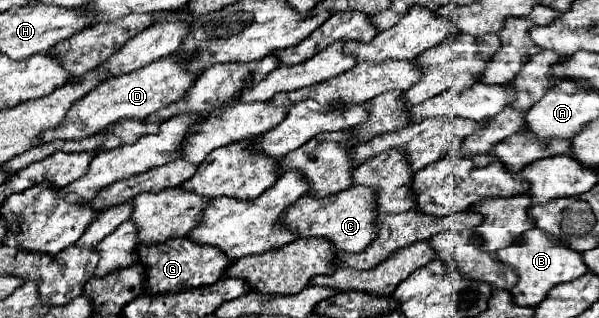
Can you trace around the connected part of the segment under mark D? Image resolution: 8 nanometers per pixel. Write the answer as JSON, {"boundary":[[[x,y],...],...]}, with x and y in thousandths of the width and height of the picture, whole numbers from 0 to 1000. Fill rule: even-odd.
{"boundary":[[[302,167],[302,179],[282,173],[279,186],[272,179],[269,192],[259,192],[255,204],[242,204],[239,217],[229,217],[215,236],[175,248],[169,267],[152,280],[142,305],[125,318],[115,355],[109,362],[105,387],[92,406],[78,406],[68,425],[68,450],[92,443],[92,437],[132,443],[139,431],[172,418],[179,399],[202,387],[209,374],[245,374],[262,343],[279,336],[282,324],[302,311],[309,299],[309,280],[316,280],[316,267],[329,248],[326,236],[312,230],[309,204],[312,204],[309,167]]]}

